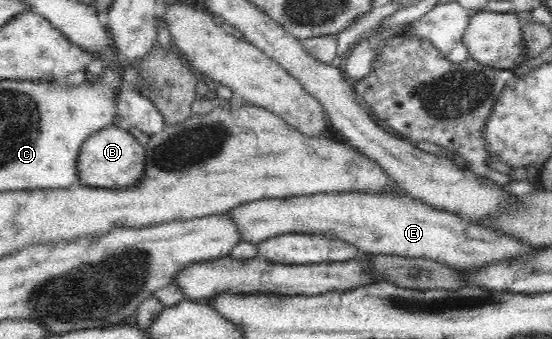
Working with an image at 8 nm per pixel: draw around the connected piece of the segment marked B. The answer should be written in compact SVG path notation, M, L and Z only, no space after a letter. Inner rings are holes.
M111 125L89 135L77 151L77 176L81 186L126 189L140 183L144 175L145 150L128 130Z

